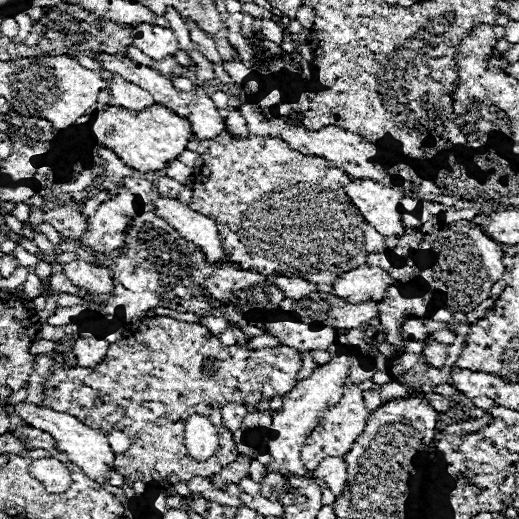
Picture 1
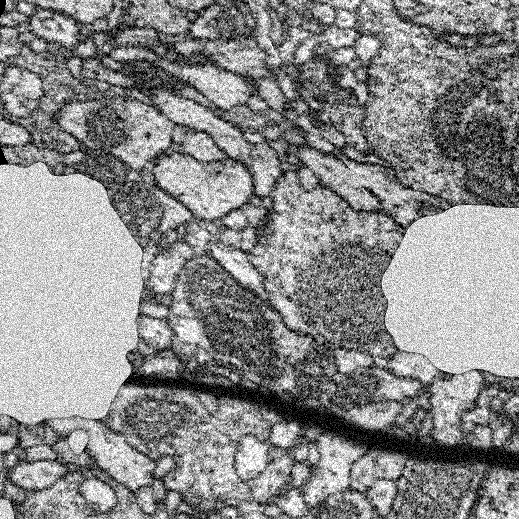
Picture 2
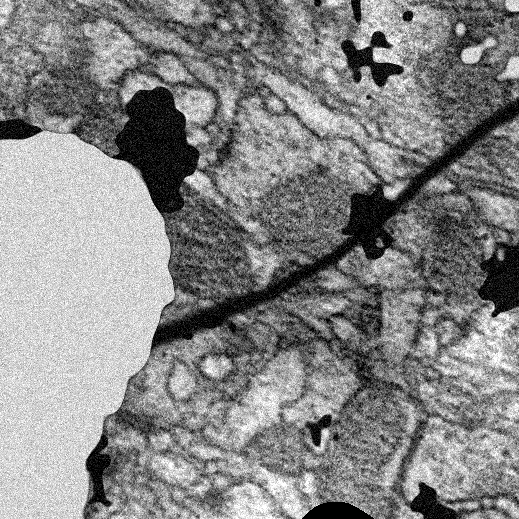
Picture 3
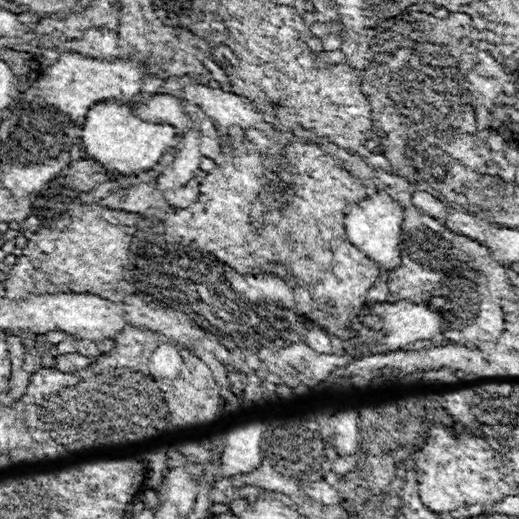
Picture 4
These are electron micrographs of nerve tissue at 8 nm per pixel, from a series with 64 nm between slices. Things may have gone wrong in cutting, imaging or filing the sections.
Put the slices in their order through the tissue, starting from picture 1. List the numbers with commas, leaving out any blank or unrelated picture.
1, 2, 3, 4

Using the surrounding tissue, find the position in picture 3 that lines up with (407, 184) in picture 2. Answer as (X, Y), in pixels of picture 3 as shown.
(388, 137)

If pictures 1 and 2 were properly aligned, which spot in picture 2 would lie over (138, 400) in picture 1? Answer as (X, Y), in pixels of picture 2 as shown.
(190, 422)

